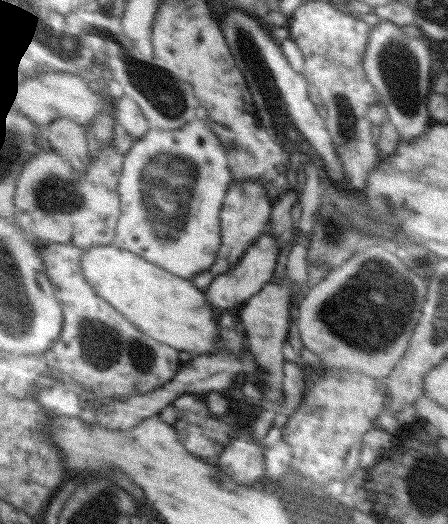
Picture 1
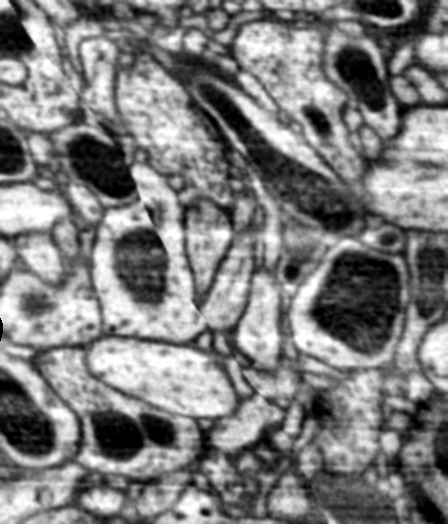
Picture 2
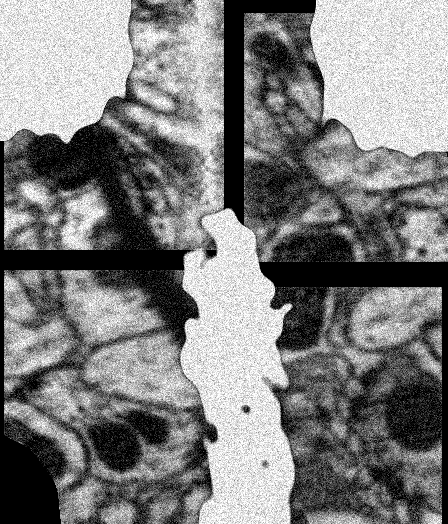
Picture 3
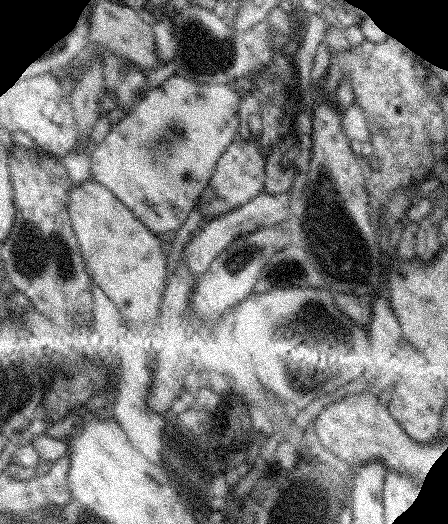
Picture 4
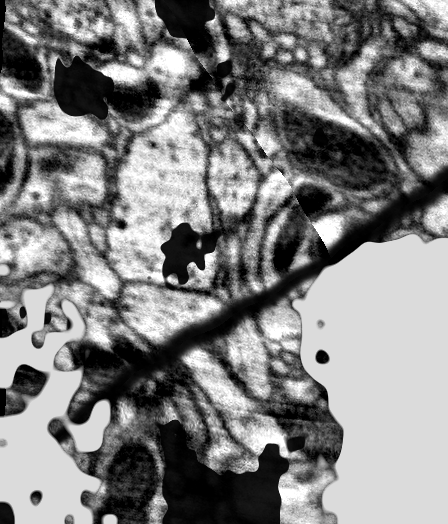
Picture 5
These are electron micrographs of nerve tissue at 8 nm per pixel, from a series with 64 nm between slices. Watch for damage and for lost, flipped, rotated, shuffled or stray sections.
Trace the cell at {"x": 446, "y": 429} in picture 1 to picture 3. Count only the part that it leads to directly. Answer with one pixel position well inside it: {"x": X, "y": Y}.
{"x": 419, "y": 350}

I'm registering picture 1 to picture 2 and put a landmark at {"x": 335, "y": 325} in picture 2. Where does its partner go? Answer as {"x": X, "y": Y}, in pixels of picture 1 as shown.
{"x": 345, "y": 328}

